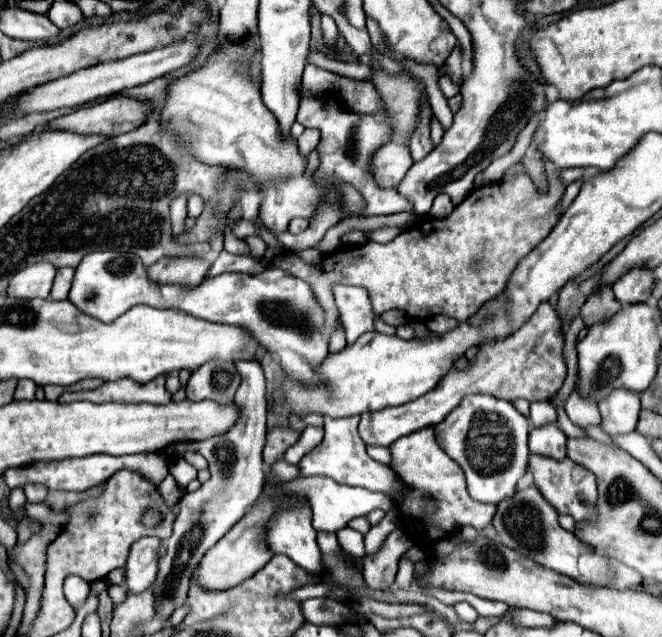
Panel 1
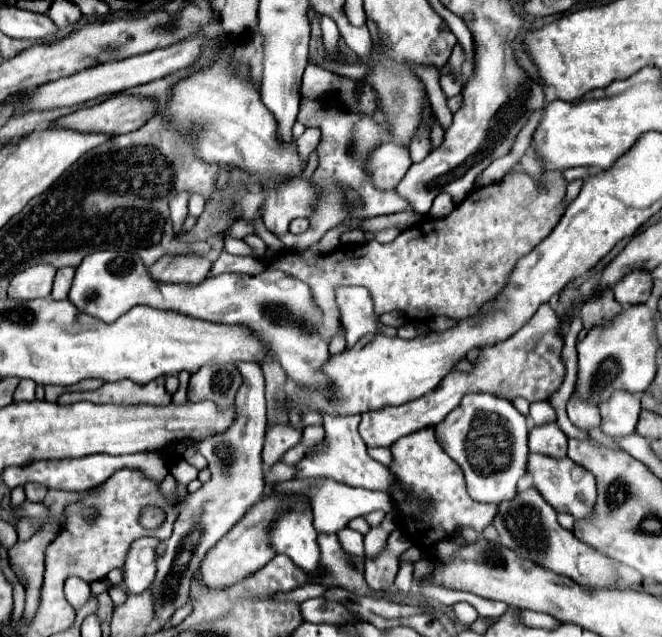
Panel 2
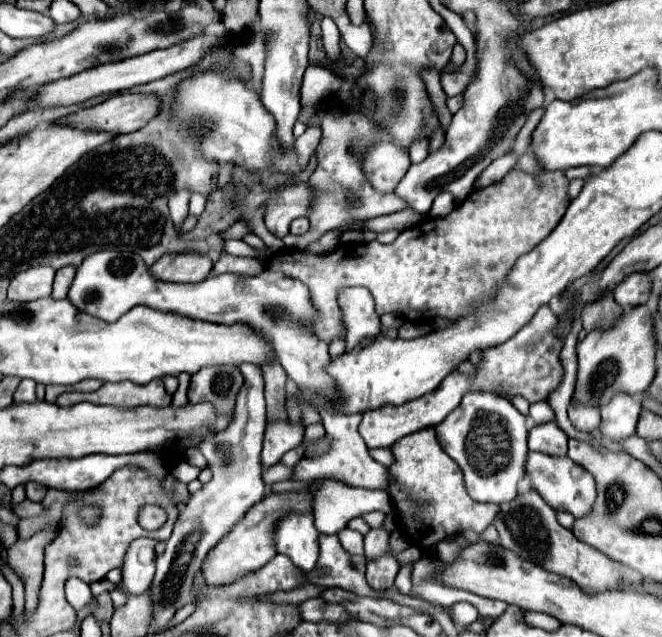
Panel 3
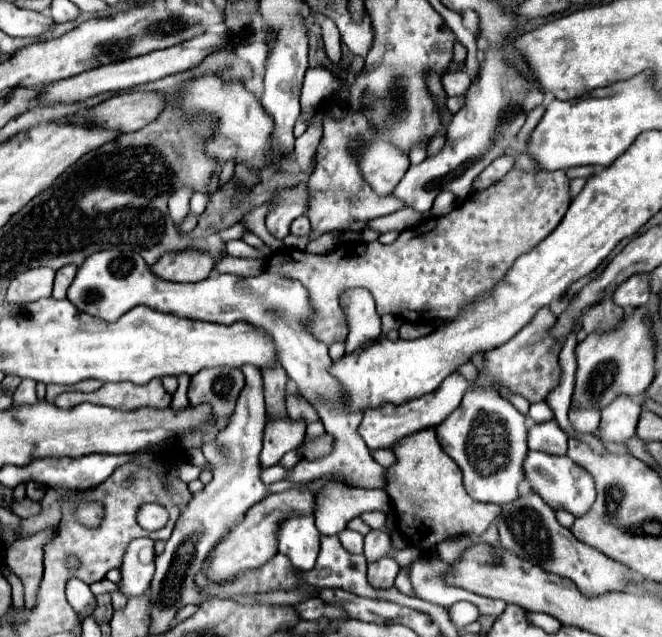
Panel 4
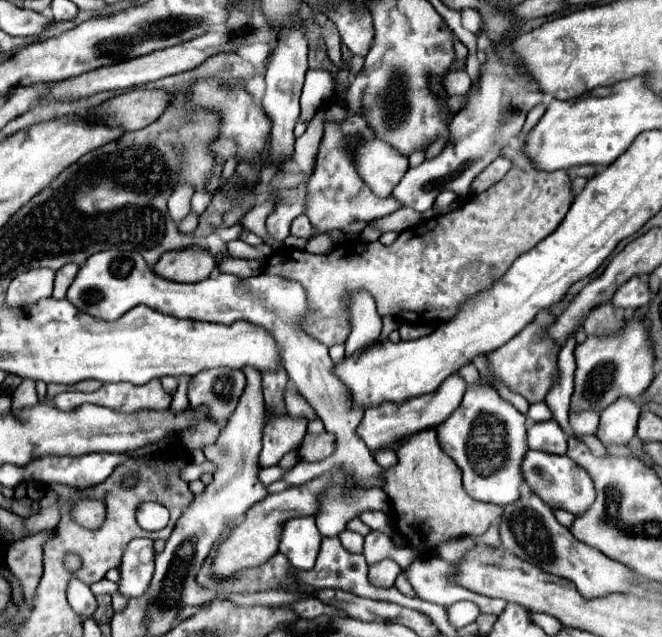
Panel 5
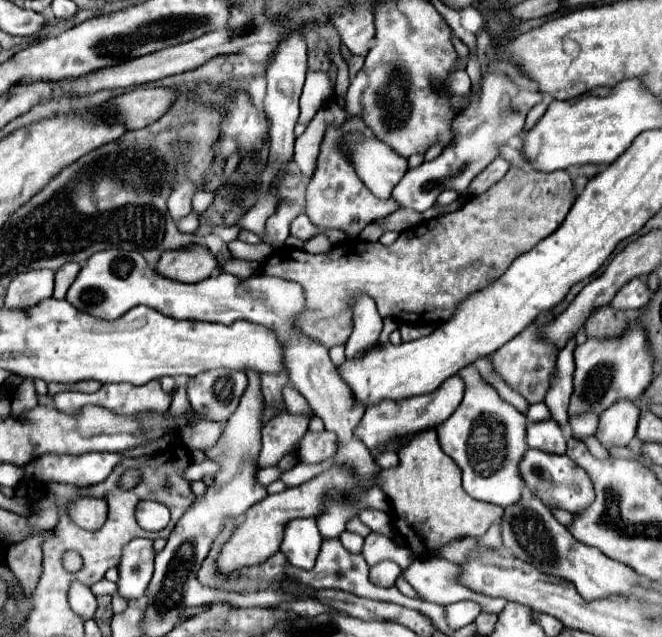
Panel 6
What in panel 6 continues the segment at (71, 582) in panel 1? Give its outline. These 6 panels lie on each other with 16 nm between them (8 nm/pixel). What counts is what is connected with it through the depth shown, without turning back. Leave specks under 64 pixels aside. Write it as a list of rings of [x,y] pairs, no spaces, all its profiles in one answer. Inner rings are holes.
[[[72,584],[70,592],[68,592],[68,598],[70,598],[72,610],[78,616],[82,616],[84,620],[94,618],[94,612],[98,608],[98,602],[96,602],[96,596],[92,594],[90,588],[84,588],[82,584]]]

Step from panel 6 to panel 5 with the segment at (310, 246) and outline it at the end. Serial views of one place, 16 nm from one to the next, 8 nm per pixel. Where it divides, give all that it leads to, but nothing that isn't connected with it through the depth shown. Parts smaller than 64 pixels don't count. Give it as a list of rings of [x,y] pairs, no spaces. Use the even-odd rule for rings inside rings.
[[[318,234],[316,238],[310,238],[310,240],[306,242],[306,246],[304,246],[304,250],[310,252],[310,254],[326,254],[326,252],[330,252],[332,248],[334,248],[334,242],[330,240],[328,234]]]

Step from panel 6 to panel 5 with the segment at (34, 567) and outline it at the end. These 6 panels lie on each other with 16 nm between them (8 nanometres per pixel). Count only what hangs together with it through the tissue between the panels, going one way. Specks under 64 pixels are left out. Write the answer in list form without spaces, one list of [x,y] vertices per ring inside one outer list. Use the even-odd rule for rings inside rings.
[[[38,532],[32,534],[20,542],[14,542],[6,550],[6,564],[12,570],[12,574],[20,580],[24,588],[24,596],[30,602],[38,580],[42,576],[42,544],[50,532]]]

